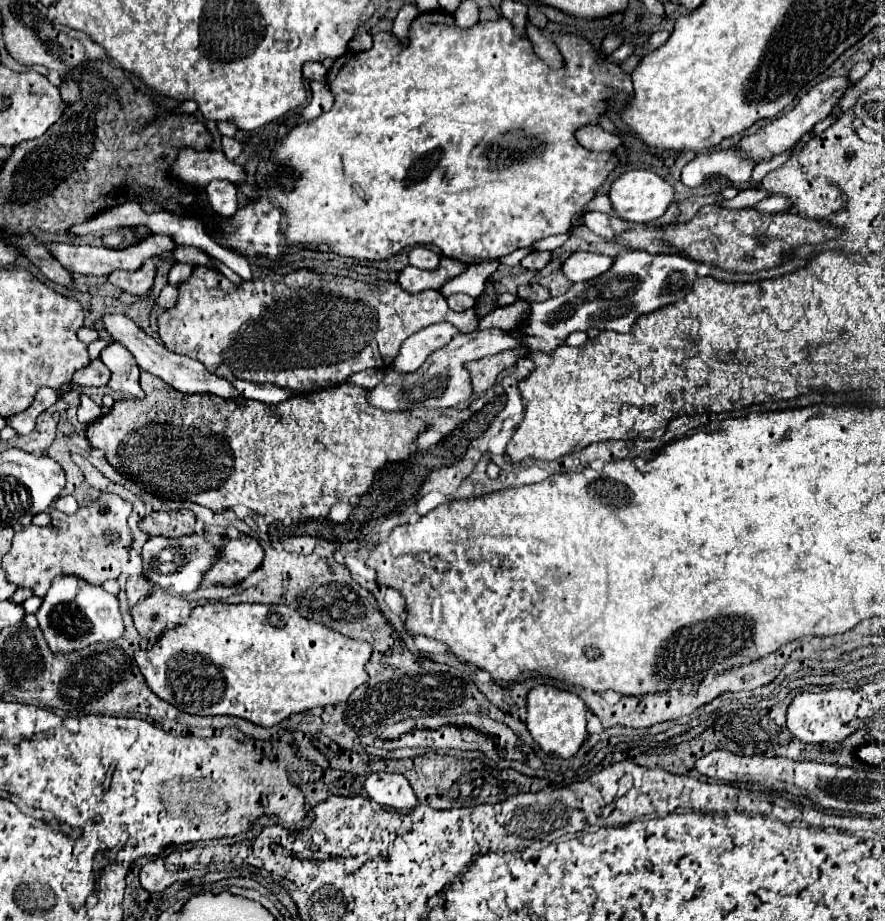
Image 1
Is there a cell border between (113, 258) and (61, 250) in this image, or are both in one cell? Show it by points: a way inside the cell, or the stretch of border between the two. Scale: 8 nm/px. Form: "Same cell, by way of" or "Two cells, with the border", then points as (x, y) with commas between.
Same cell, by way of (80, 259)

